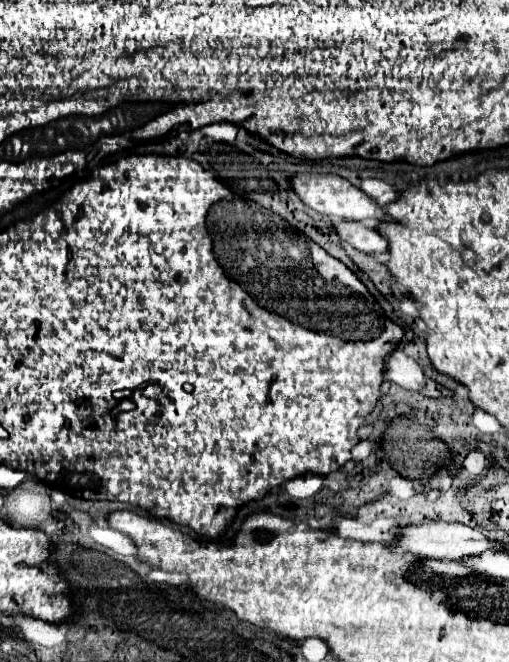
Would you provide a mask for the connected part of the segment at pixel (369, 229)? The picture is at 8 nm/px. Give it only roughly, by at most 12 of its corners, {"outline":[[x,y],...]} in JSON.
{"outline":[[333,222],[341,242],[361,252],[387,252],[371,222]]}

